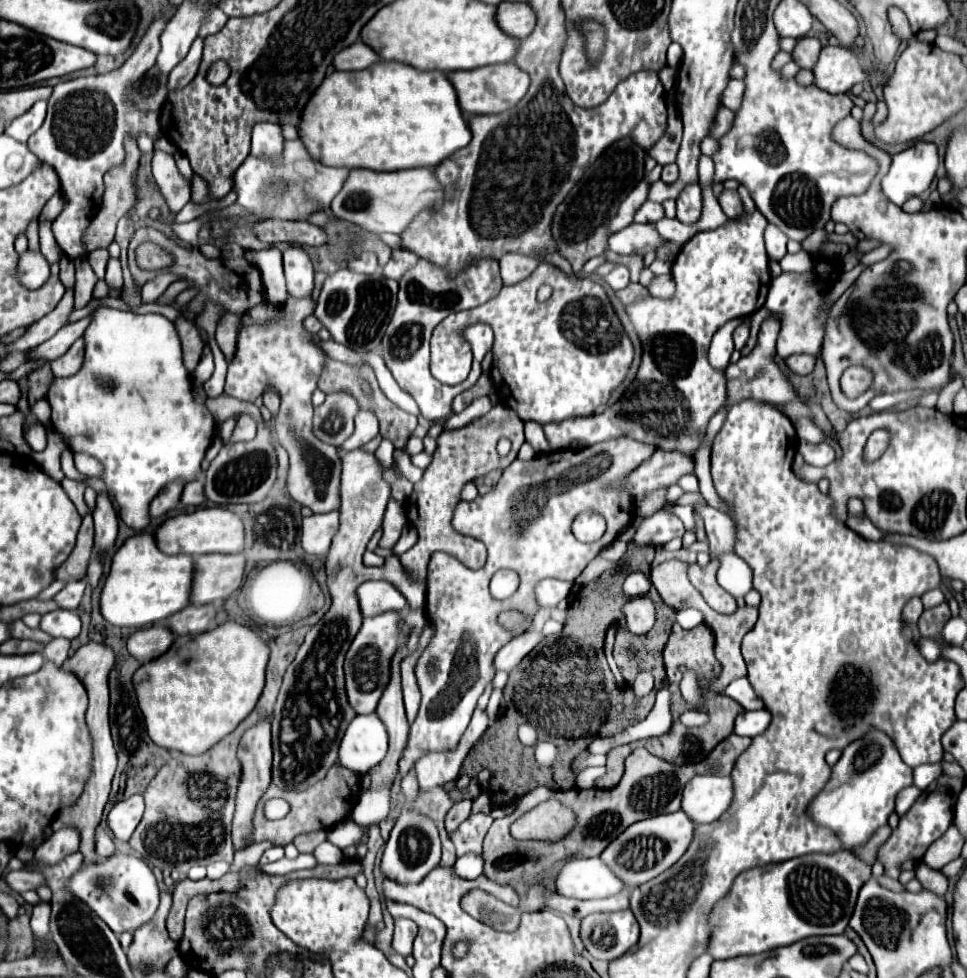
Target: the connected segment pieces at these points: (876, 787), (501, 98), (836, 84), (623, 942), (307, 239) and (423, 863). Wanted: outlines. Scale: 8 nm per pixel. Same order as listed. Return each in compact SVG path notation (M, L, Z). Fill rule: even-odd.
M871 729L867 731L865 737L849 743L843 749L841 759L837 761L837 765L833 767L833 775L831 781L825 785L825 789L815 797L815 801L809 807L809 815L813 817L815 823L825 825L829 829L833 829L839 839L843 841L843 845L847 849L855 849L863 843L867 843L867 839L875 833L877 827L887 823L887 817L895 811L895 795L913 785L913 777L911 777L911 769L903 763L903 759L899 757L899 751L895 747L895 743L891 741L891 737L887 737L887 733L883 733L881 729Z
M513 61L503 63L503 65L491 65L491 67L481 67L475 71L453 71L447 75L459 95L459 107L463 109L463 113L467 115L489 115L489 113L503 113L511 107L515 107L515 103L519 103L519 99L523 99L523 95L529 89L529 75L525 71L521 71Z
M827 45L813 67L813 85L829 93L847 93L851 85L865 81L865 71L857 57L845 47Z
M631 909L591 913L581 921L583 945L591 957L613 961L639 941L639 923Z
M259 221L253 229L257 229L253 233L267 243L287 241L303 247L319 247L329 241L327 233L321 227L307 221Z
M411 769L407 775L403 775L401 787L407 797L407 803L405 803L405 809L403 809L399 821L395 823L391 837L385 845L385 853L381 859L381 873L383 873L383 877L387 877L399 885L413 885L413 883L423 881L427 877L427 873L437 867L437 863L441 859L441 841L439 841L435 823L429 817L411 809L411 803L417 797L417 789L419 789L415 769Z

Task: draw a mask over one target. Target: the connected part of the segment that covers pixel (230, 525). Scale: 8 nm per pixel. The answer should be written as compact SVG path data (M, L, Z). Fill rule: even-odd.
M209 507L209 509L197 509L193 513L179 513L171 519L167 519L157 531L155 531L155 543L159 545L159 551L165 555L203 555L203 553L241 553L243 551L243 523L241 519L221 507Z

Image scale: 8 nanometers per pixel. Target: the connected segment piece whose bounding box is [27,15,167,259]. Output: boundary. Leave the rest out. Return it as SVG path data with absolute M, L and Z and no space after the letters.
M163 15L153 17L147 33L143 35L141 43L135 47L133 55L125 61L123 67L105 75L77 77L55 85L55 91L49 99L45 123L27 141L31 151L59 173L65 207L61 215L53 221L53 235L57 239L57 245L71 259L79 259L85 255L81 235L83 229L91 223L91 217L95 217L101 207L105 171L123 163L125 159L125 135L133 133L137 137L141 131L147 131L149 137L155 137L161 131L159 113L139 111L127 99L127 93L131 91L135 81L139 81L155 65L157 55L161 51L159 37L165 25L167 19Z

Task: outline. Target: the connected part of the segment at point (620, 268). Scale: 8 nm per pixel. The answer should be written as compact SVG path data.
M617 265L615 271L605 277L605 283L611 289L625 289L629 285L629 271L627 271L627 267L625 265Z

